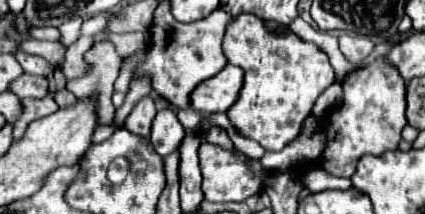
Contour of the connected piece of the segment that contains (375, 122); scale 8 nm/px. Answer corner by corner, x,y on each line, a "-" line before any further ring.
384,58
374,60
366,68
360,68
344,80
344,102
342,108
332,112
326,120
326,146
322,152
322,166
342,178
350,178
356,170
356,162
362,154
382,154
396,150
400,132
406,126
406,98
404,78

